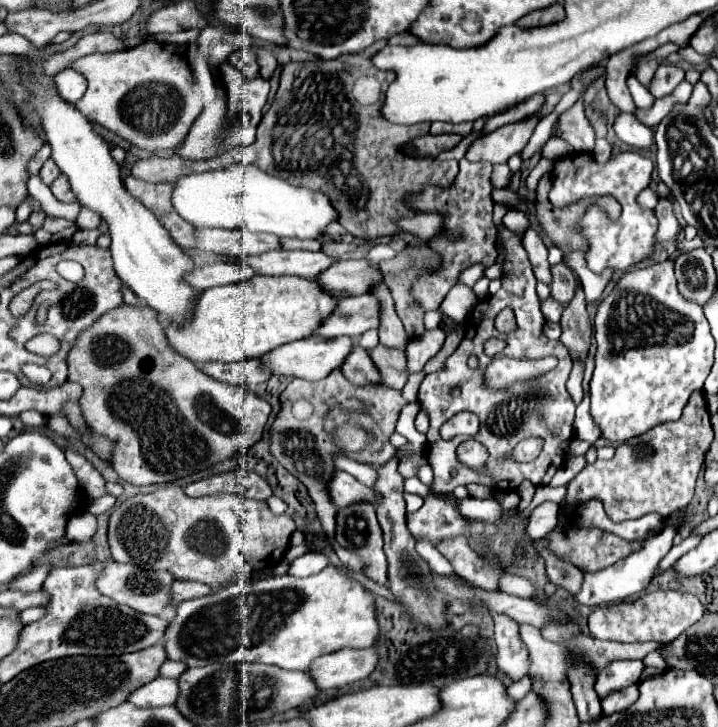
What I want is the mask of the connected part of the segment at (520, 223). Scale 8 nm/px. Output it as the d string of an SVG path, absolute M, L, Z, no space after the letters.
M509 210L509 212L505 214L505 218L503 218L503 224L505 224L507 230L511 230L511 232L521 240L523 234L525 234L525 230L527 230L527 226L529 226L529 220L527 220L527 216L525 216L523 212Z

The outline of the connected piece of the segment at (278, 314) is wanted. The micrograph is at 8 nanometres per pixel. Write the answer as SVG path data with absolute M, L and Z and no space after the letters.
M253 276L247 282L201 292L197 296L197 314L193 322L189 322L189 330L173 330L173 326L167 326L167 338L173 350L185 354L195 364L259 358L283 344L313 336L333 314L337 302L339 298L313 278Z

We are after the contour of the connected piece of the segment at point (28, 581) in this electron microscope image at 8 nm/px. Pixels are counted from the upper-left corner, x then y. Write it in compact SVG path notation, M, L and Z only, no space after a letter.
M49 564L35 566L29 574L21 576L17 582L11 582L11 588L13 588L13 590L25 590L25 592L37 590L39 586L43 586L43 582L45 582L45 578L47 578L47 574L49 574L51 568L53 568L53 566L49 566Z

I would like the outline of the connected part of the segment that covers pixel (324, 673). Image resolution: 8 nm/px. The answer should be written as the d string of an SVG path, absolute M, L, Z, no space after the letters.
M343 648L313 662L309 674L319 690L333 690L367 678L379 662L379 650L371 648Z

